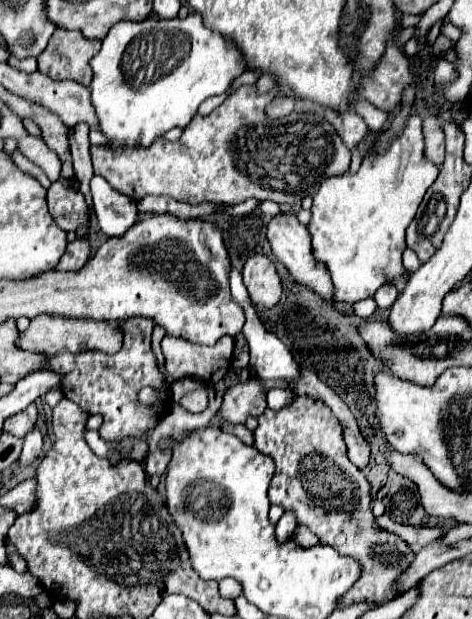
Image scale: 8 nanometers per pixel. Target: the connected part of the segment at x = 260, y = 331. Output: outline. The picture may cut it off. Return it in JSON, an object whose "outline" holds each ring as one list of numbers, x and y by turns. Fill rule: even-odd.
{"outline":[[231,268,231,272,229,272,229,286,231,286,233,298,243,306,245,316,247,316,247,322,243,326,243,336,247,338,247,344,251,348,251,364,249,364,251,372,255,376,259,376,261,380,283,380,283,382,291,382,293,378,297,378,299,376,299,366,297,366,293,354,287,350,287,346,275,334,265,332,265,328,263,328,263,324,261,324,255,308,251,306,251,298,247,294,247,288,243,286,243,280,241,280,241,272,235,270,235,268]]}

